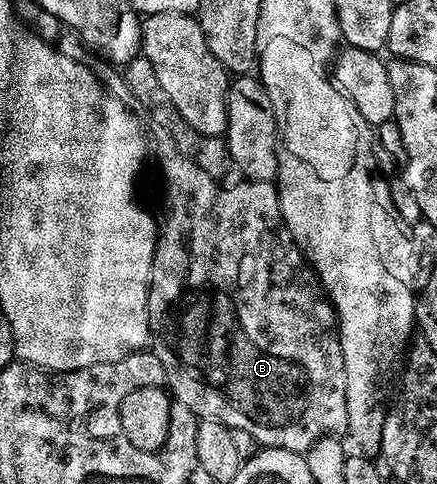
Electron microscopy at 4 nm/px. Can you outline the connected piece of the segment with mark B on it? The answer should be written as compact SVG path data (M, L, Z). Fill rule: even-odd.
M149 123L146 128L146 136L150 141L151 155L152 152L156 155L156 164L160 167L161 178L164 179L164 209L158 212L158 235L156 238L156 249L154 250L154 262L152 263L152 277L148 283L148 331L150 333L151 351L155 352L164 367L167 391L169 393L172 391L171 395L174 399L182 402L182 406L189 408L200 420L217 420L225 424L227 428L247 430L248 433L254 434L257 445L266 448L285 448L291 452L304 454L314 446L314 442L320 440L321 436L336 436L343 433L348 426L348 419L346 418L346 366L344 365L344 355L340 345L340 330L336 319L336 310L332 307L332 302L328 299L324 287L320 285L320 279L316 276L316 271L305 260L304 255L300 252L300 247L294 242L294 238L290 238L290 230L286 230L284 219L282 218L282 210L280 209L280 195L276 192L275 183L271 180L250 180L244 178L239 181L241 184L232 184L228 189L224 189L220 185L223 183L217 177L206 174L206 170L202 170L202 166L198 166L198 162L194 162L181 154L174 142L174 138L170 138L170 134L165 128Z

